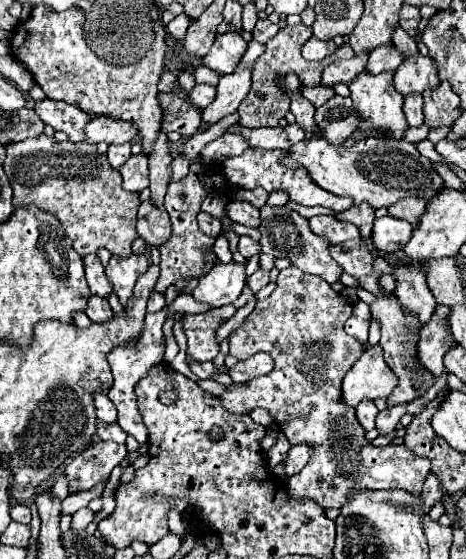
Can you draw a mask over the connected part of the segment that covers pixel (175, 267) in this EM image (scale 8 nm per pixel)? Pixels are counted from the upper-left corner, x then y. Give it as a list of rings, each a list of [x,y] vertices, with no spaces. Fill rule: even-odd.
[[[188,173],[188,177],[184,177],[182,181],[168,185],[166,211],[168,211],[170,221],[172,221],[172,237],[160,247],[162,261],[160,261],[160,277],[156,283],[156,289],[160,293],[164,293],[166,287],[176,283],[180,277],[198,277],[204,269],[204,251],[212,249],[214,239],[200,233],[198,223],[196,223],[196,215],[200,213],[200,205],[204,201],[206,193],[208,191],[202,187],[200,179],[194,173]]]

